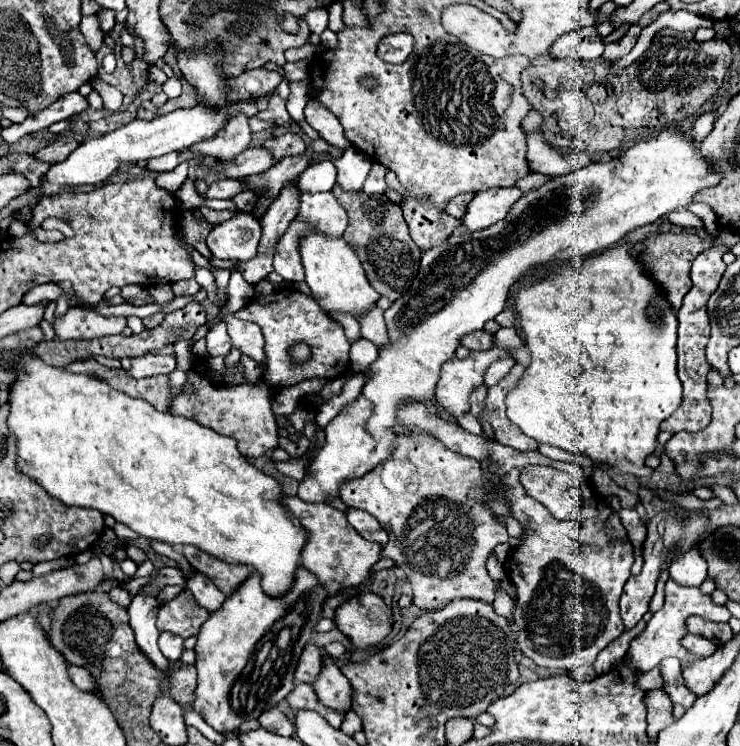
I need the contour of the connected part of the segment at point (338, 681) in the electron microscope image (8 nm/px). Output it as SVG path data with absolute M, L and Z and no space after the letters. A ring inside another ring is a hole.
M325 656L325 666L321 670L321 676L313 684L313 688L323 706L343 714L349 712L349 706L351 706L349 680L345 680L339 666L335 666L335 662L329 656Z

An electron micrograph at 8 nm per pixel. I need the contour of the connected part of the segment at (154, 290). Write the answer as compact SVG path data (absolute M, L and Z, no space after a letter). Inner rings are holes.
M155 284L149 288L149 296L157 302L157 304L167 304L169 300L173 300L173 290L169 284Z

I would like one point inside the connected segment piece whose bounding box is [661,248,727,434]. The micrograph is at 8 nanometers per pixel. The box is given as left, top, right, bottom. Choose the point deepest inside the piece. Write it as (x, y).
(706, 272)

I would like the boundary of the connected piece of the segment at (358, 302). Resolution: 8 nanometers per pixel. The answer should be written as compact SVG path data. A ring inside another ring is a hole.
M311 232L305 240L301 240L299 252L305 266L305 282L313 294L313 300L325 314L343 312L359 318L361 314L367 314L371 308L375 308L379 296L375 288L365 280L365 270L361 268L357 254L353 254L343 238L329 238L321 236L319 232Z

